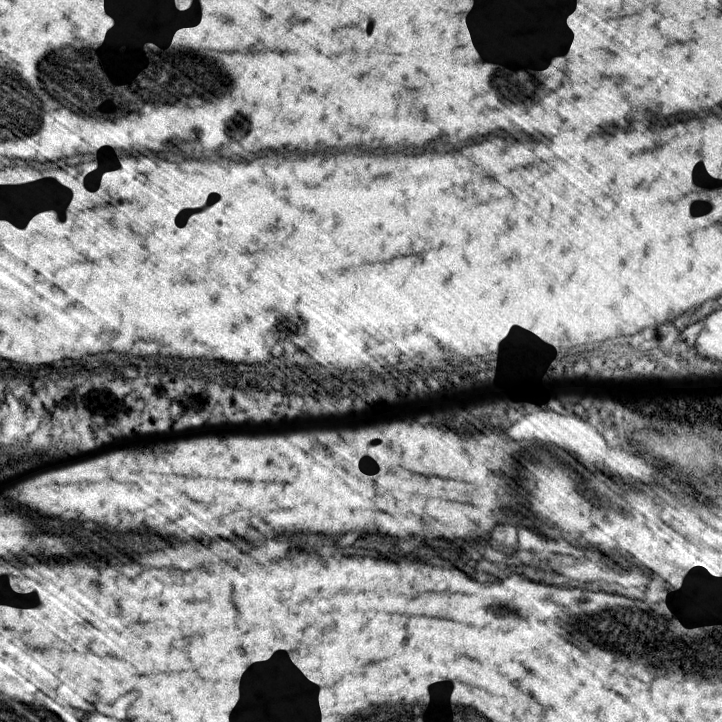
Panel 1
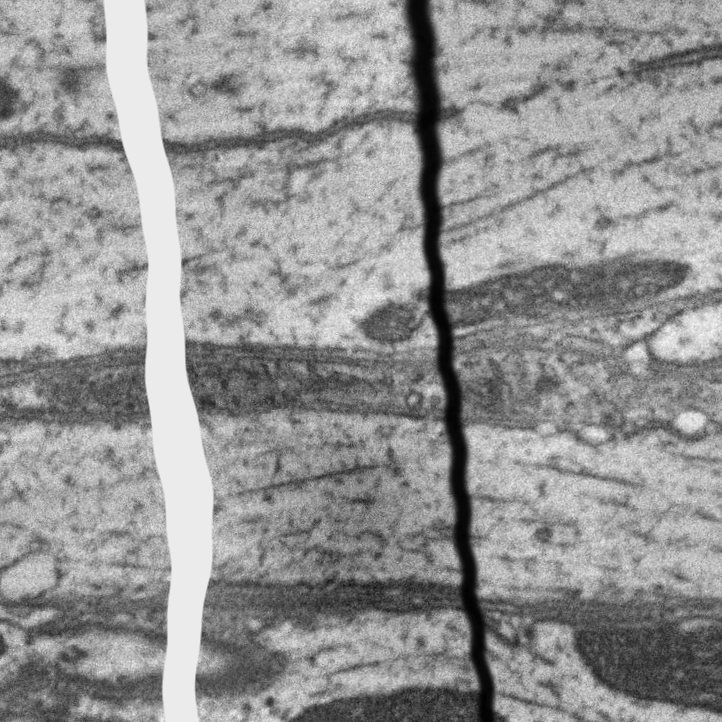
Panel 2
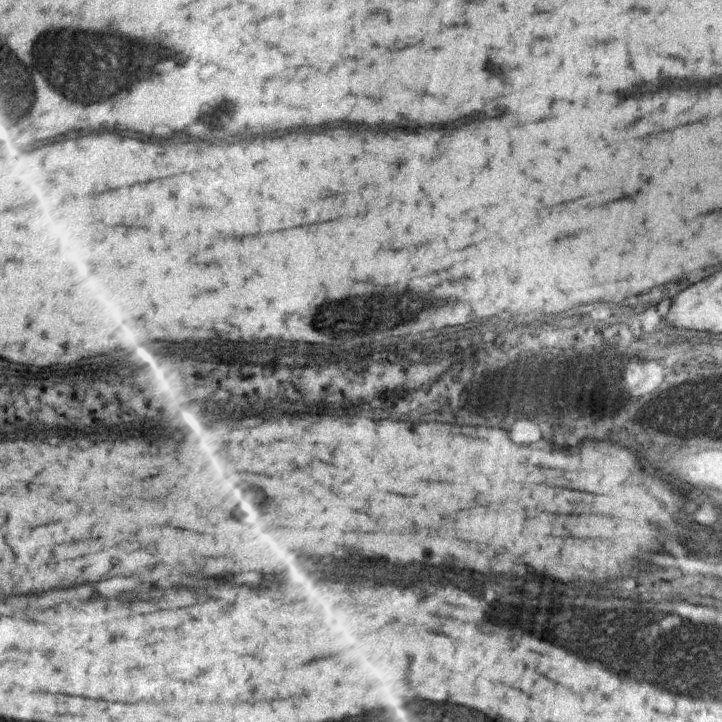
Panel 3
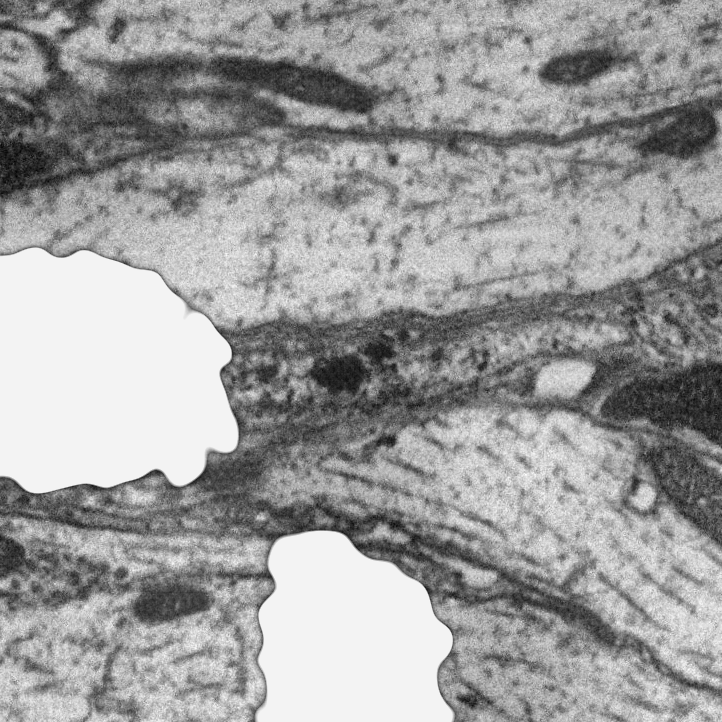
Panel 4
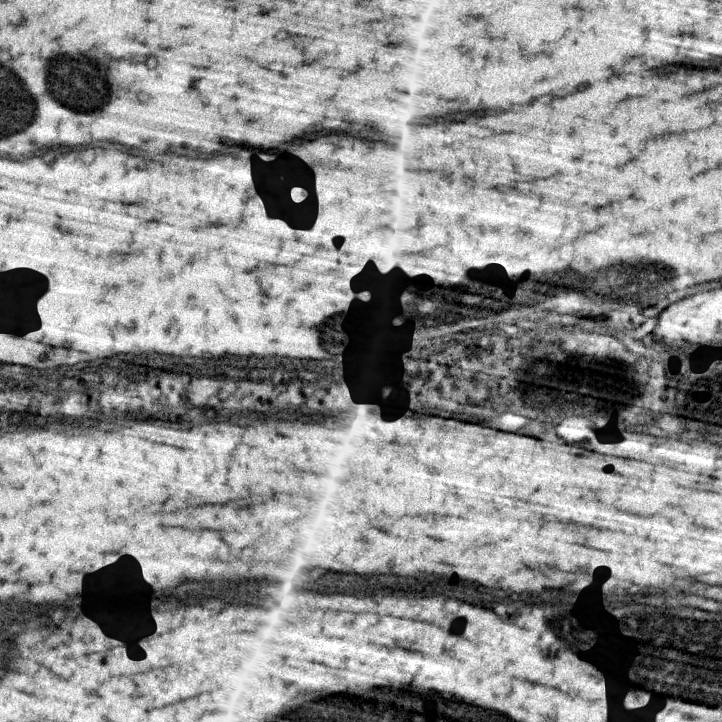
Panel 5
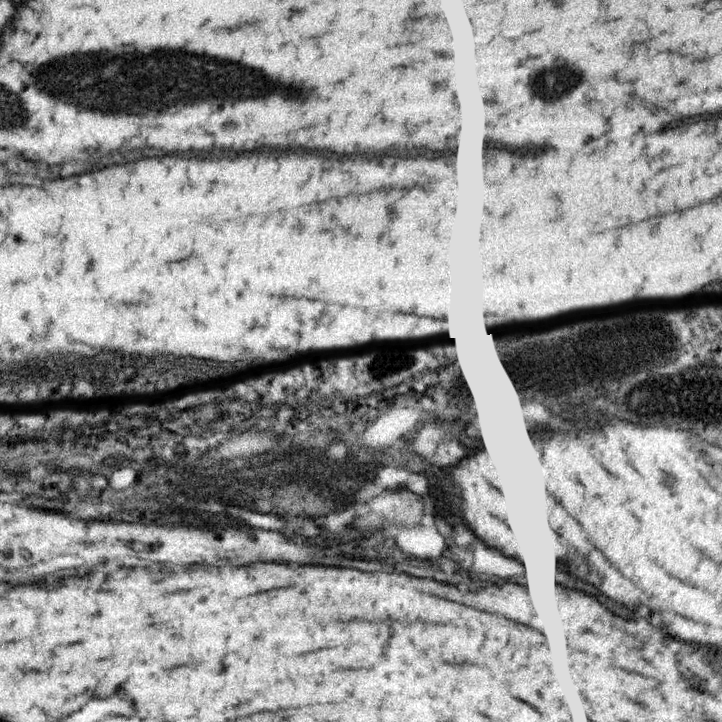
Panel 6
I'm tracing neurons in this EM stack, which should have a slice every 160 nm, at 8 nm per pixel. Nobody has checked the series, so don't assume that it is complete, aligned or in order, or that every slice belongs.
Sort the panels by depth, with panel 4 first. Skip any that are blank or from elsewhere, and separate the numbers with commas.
4, 6, 1, 3, 5, 2

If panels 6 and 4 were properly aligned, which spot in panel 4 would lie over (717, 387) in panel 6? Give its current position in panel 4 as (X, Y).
(697, 409)

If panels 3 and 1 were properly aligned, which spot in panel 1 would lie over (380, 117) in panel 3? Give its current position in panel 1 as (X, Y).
(387, 135)

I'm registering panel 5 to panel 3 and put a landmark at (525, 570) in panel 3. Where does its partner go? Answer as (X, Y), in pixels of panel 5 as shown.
(532, 571)

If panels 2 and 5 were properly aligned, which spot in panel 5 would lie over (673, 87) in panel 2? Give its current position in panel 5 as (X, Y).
(682, 81)

